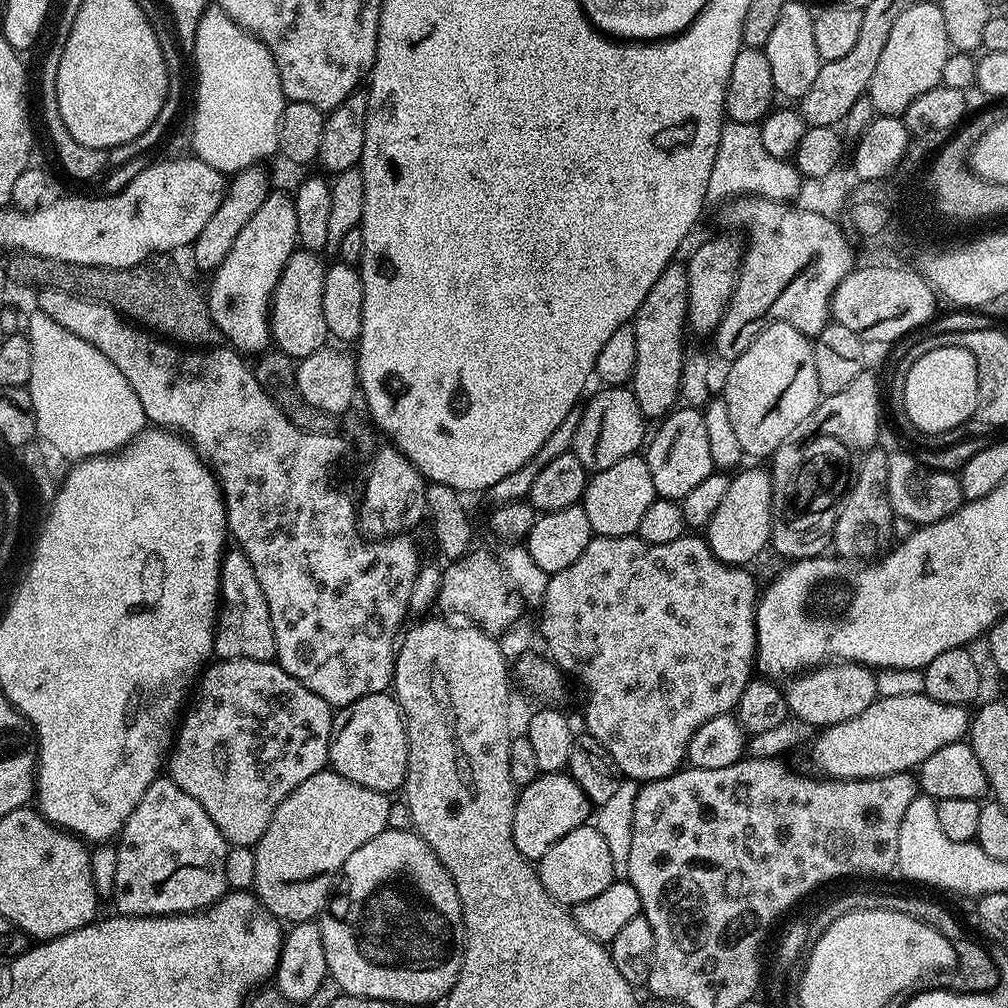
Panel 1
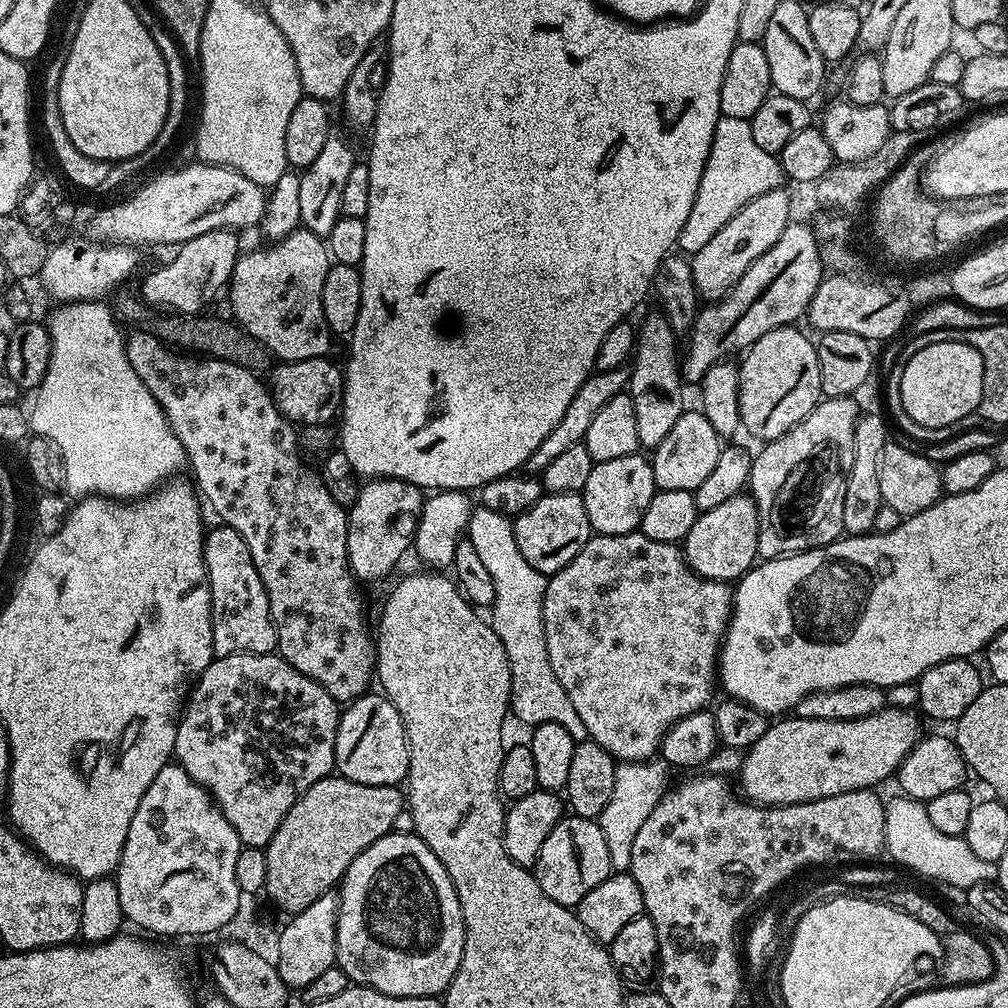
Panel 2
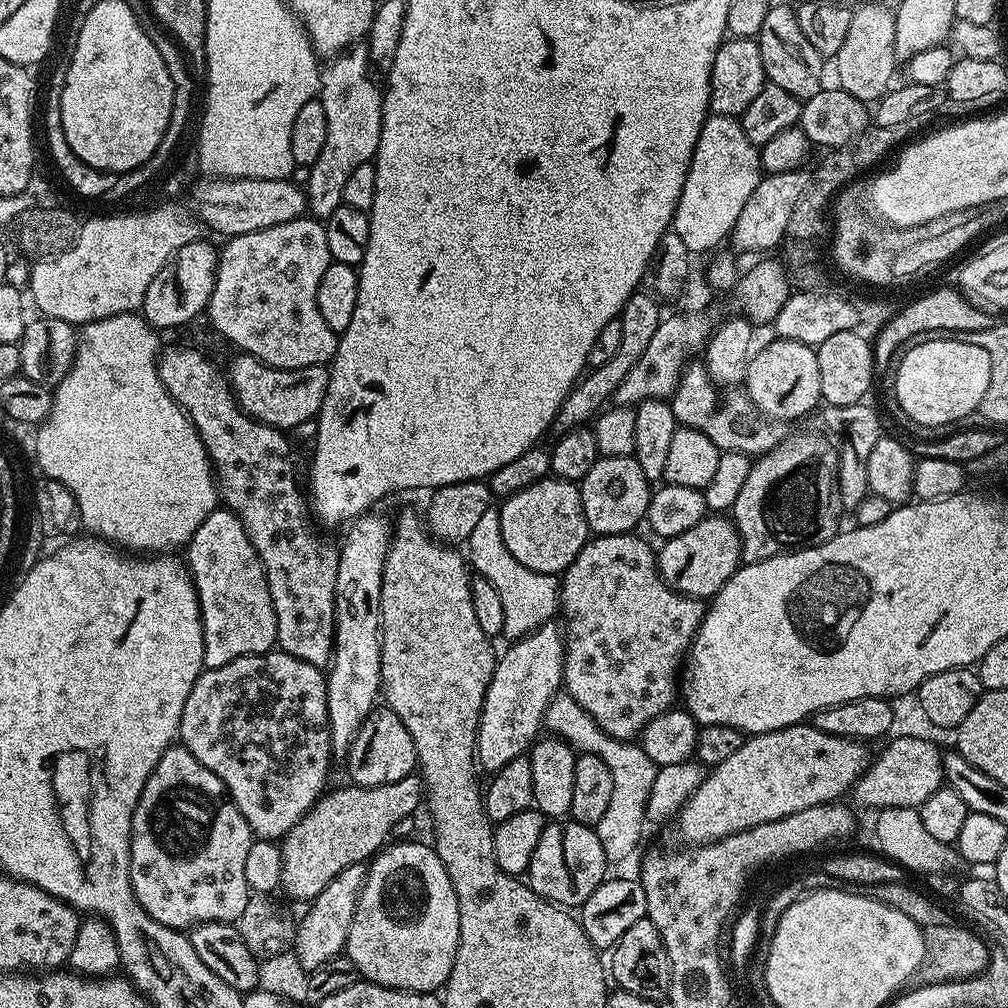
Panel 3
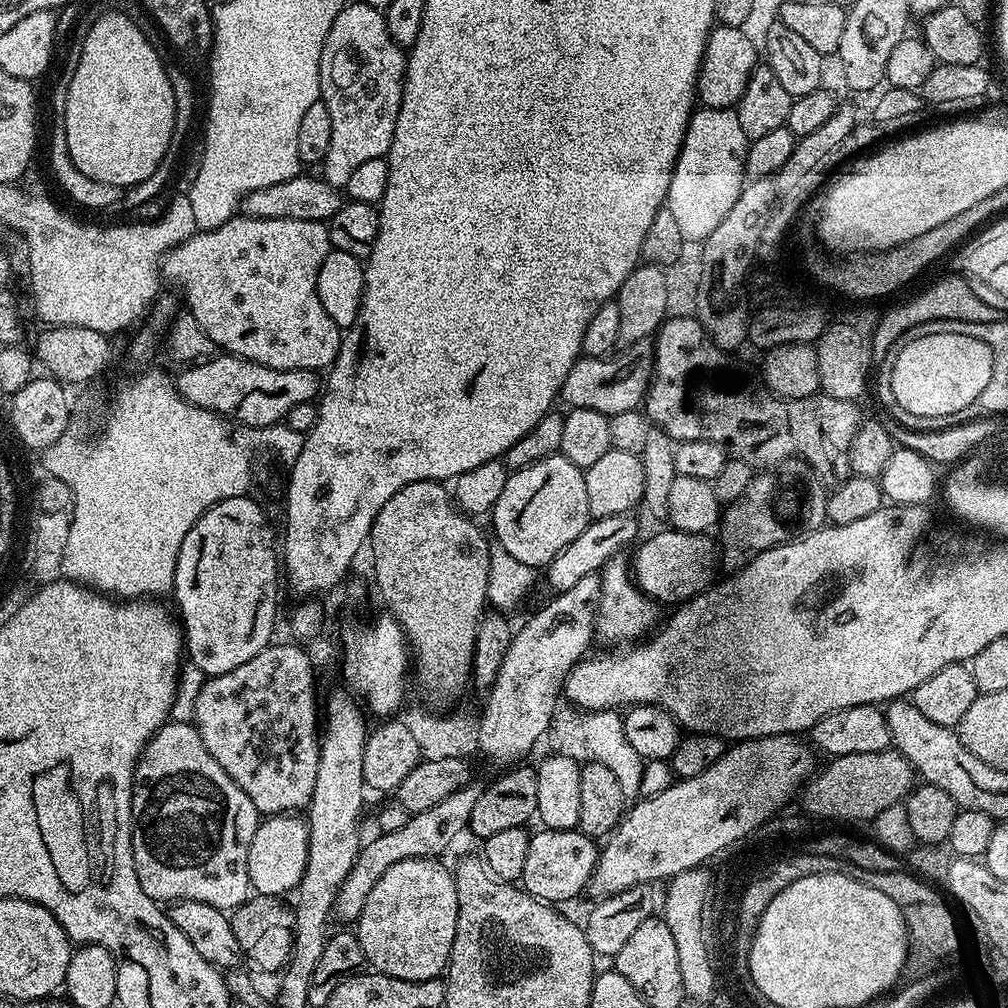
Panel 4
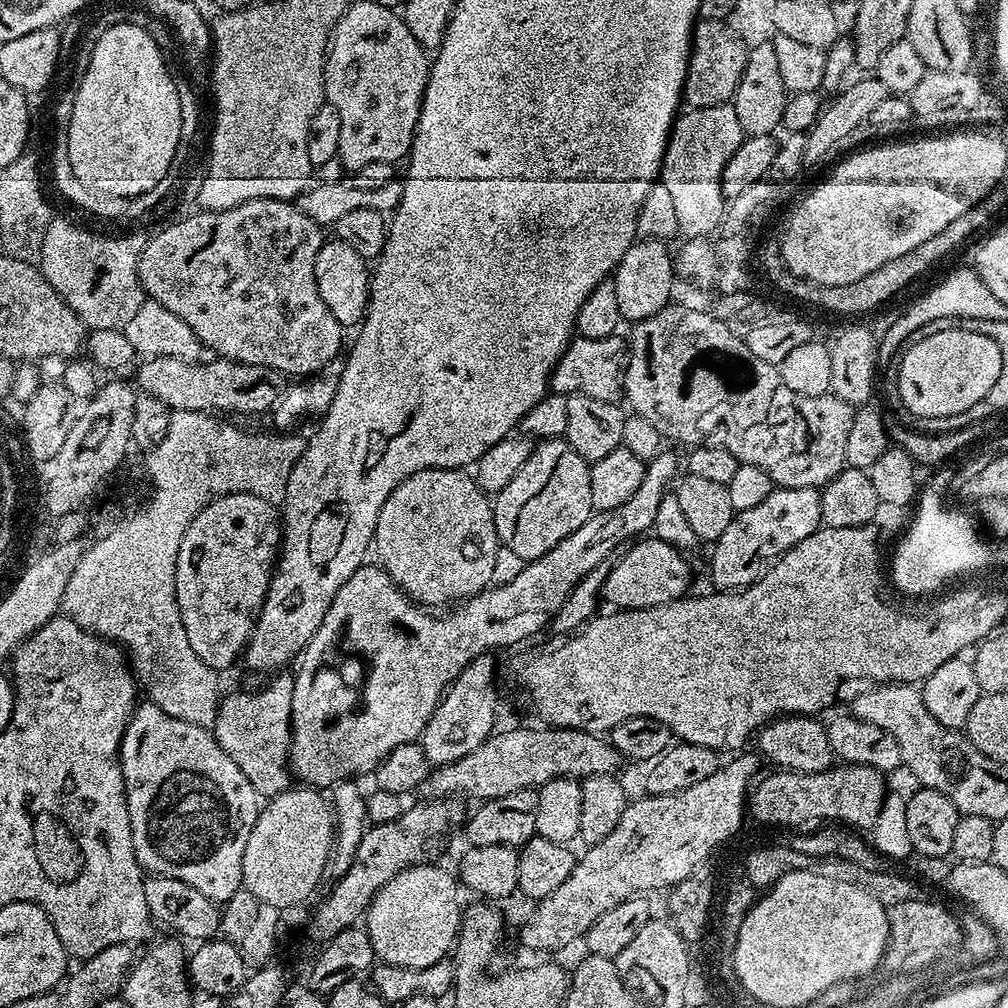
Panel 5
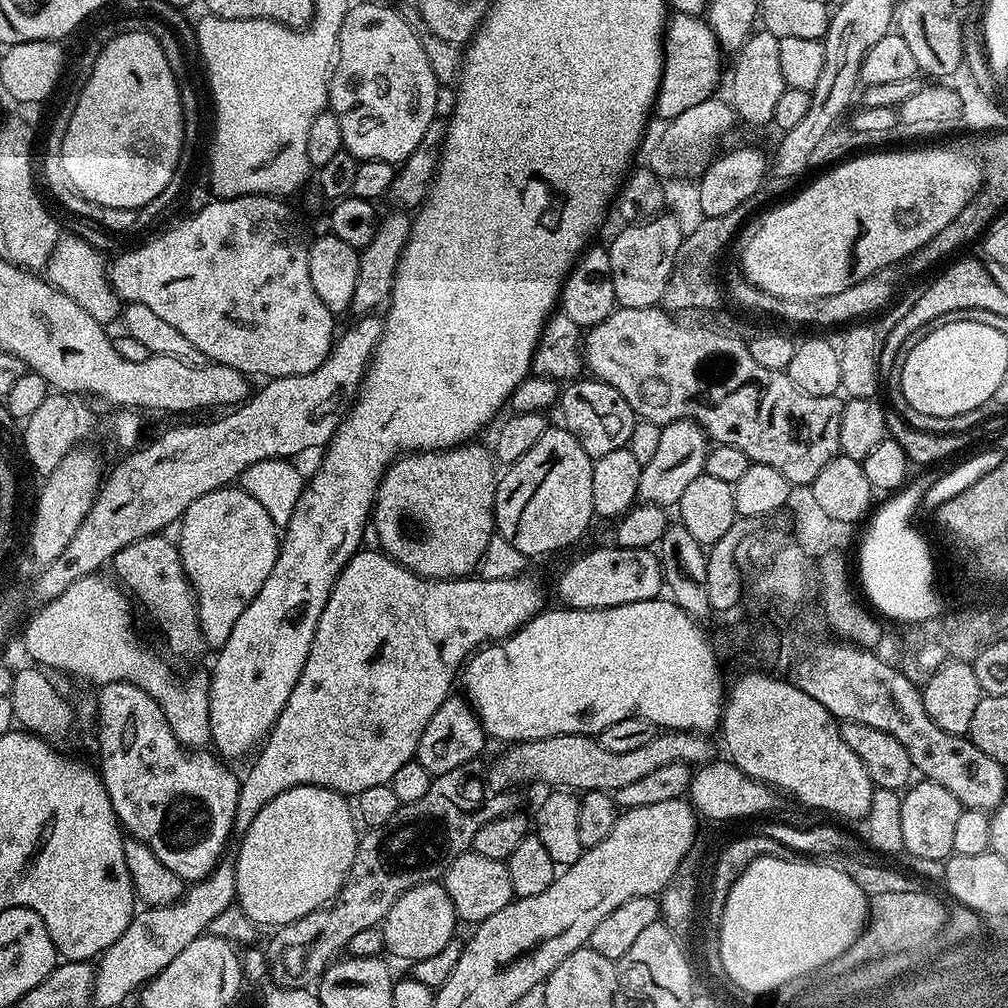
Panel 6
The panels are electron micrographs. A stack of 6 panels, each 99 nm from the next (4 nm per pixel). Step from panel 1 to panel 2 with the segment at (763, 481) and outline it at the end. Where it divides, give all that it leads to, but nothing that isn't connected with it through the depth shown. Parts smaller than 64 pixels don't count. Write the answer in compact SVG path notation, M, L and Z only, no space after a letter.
M741 494L714 506L714 510L697 515L690 534L682 541L684 560L695 572L707 580L739 581L757 563L758 510L751 495Z

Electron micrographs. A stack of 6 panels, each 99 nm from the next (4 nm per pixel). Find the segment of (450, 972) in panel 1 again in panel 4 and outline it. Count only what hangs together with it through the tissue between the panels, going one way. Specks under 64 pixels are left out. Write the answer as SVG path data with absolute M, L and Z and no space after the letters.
M436 858L394 862L394 866L378 878L374 890L370 890L370 898L366 898L366 906L362 906L354 931L362 942L365 961L375 971L403 980L435 980L447 969L460 907L455 875L449 869L447 872L440 863Z

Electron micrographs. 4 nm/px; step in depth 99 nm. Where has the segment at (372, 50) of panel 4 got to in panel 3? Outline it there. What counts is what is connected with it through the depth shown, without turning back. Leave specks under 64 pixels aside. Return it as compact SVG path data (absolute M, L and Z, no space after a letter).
M360 42L345 48L339 56L331 57L323 65L320 73L318 98L322 102L322 110L326 110L326 142L322 145L322 154L318 154L318 162L314 162L307 169L307 211L313 217L327 218L330 214L334 214L334 210L341 207L346 182L349 180L350 174L354 174L354 170L358 170L358 166L369 163L376 155L382 134L384 93L381 85L376 85L372 71L374 68L369 61L367 47Z

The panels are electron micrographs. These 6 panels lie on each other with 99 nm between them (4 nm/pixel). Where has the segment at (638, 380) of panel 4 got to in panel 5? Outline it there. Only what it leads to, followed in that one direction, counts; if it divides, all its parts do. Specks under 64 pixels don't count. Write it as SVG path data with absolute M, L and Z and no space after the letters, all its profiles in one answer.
M620 334L591 340L576 336L569 340L568 348L552 367L550 388L553 393L569 396L598 398L598 402L616 402L622 396L622 369L626 364L626 340Z

